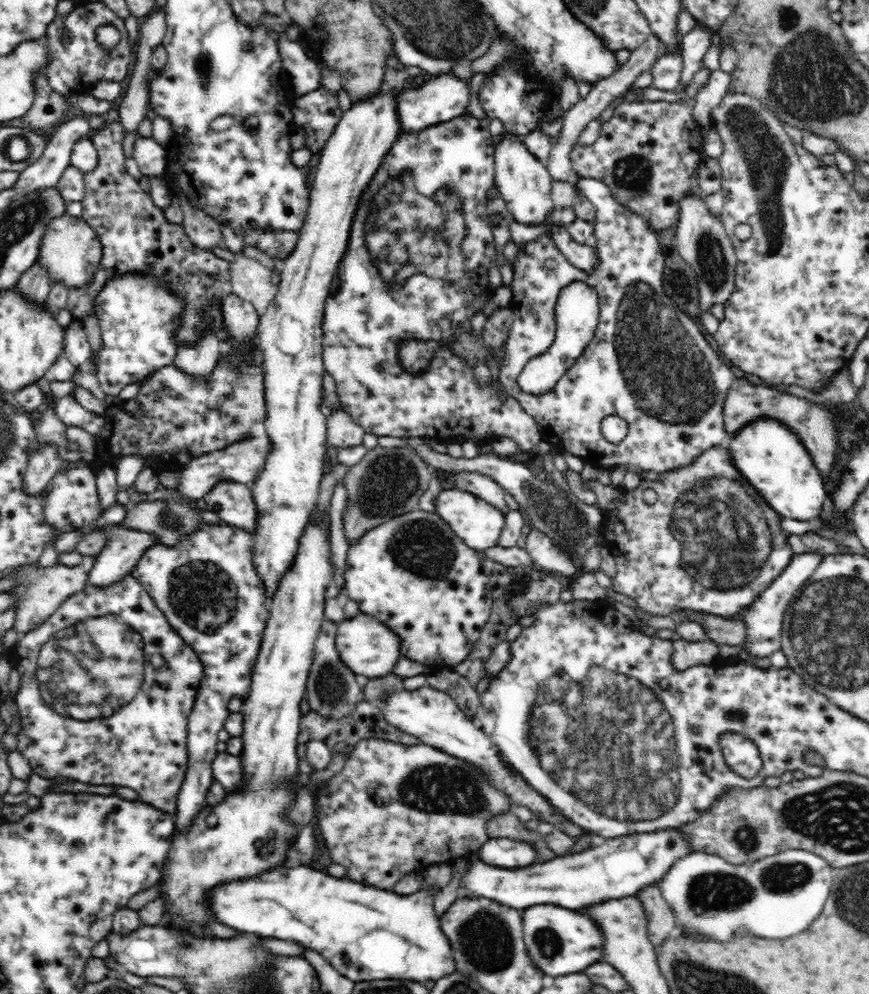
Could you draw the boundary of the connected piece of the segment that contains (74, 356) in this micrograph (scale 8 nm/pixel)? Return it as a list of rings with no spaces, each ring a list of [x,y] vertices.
[[[72,319],[71,324],[65,328],[63,355],[74,366],[85,367],[92,354],[84,324],[79,319]]]

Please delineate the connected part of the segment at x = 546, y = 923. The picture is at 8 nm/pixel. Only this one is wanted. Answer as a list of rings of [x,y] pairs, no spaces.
[[[552,904],[532,906],[522,914],[524,942],[532,962],[548,976],[582,973],[590,964],[603,960],[601,947],[605,938],[584,912]]]

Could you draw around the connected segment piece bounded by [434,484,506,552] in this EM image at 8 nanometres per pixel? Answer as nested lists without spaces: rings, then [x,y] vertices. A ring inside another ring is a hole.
[[[446,484],[434,500],[434,504],[436,505],[435,512],[452,527],[456,536],[460,537],[466,546],[478,552],[497,544],[500,532],[504,528],[506,512],[496,509],[470,491],[460,490],[458,487]]]

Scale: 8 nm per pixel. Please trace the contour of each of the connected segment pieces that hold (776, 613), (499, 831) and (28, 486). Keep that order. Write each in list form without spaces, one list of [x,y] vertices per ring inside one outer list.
[[[819,551],[792,554],[792,560],[781,571],[780,576],[775,578],[768,585],[768,588],[760,593],[760,598],[747,608],[743,618],[746,627],[746,640],[742,646],[744,650],[747,650],[752,656],[760,656],[760,658],[770,657],[776,650],[781,650],[785,612],[796,597],[797,590],[800,590],[800,586],[804,586],[804,582],[814,574],[823,558],[823,554]]]
[[[512,813],[492,817],[492,820],[487,822],[487,836],[490,839],[508,838],[515,841],[524,841],[536,849],[542,863],[559,857],[559,854],[548,848],[544,836],[536,831],[527,830],[523,822],[520,822],[518,817]]]
[[[43,444],[30,454],[23,476],[22,487],[26,494],[38,494],[47,488],[50,479],[62,468],[61,453],[56,444]]]

